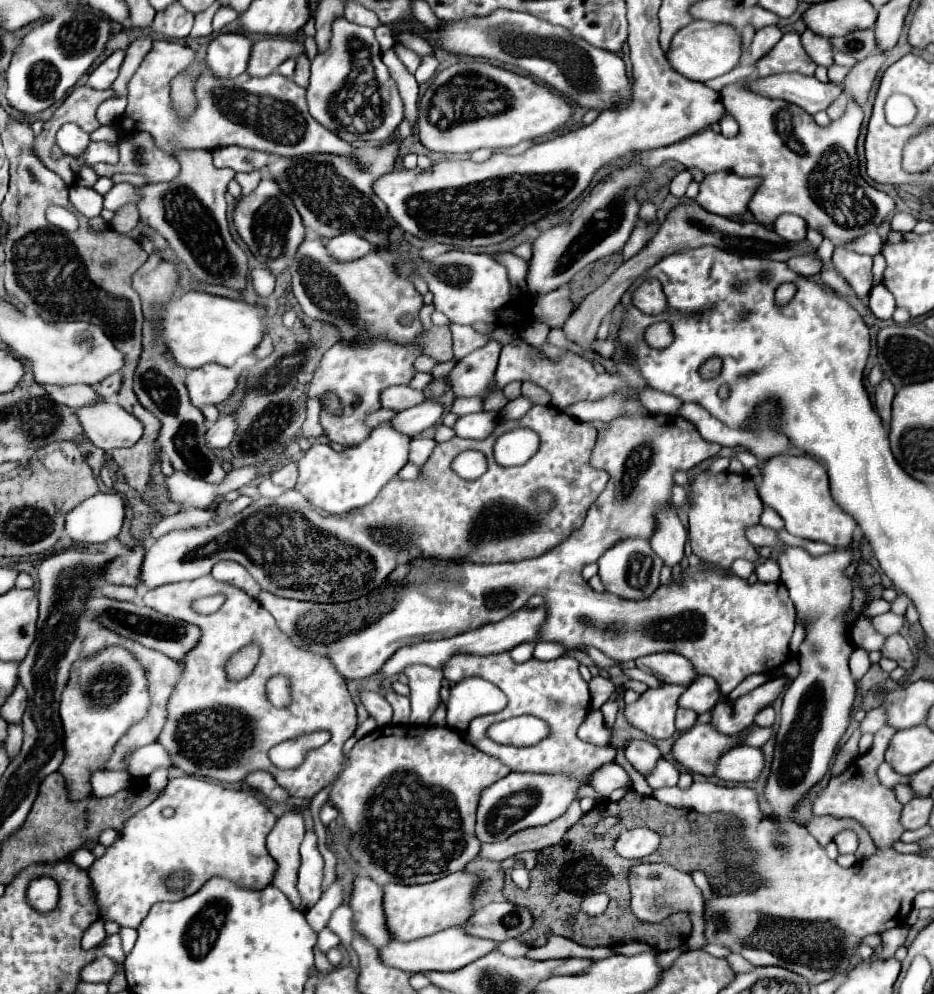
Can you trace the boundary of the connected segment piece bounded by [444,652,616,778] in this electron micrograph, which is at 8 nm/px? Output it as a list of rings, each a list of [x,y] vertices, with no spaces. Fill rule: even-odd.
[[[508,652],[490,654],[490,656],[454,654],[454,658],[450,658],[450,662],[446,662],[444,678],[446,680],[462,680],[468,676],[480,676],[480,678],[496,684],[508,698],[508,706],[504,708],[504,712],[474,718],[470,722],[466,734],[470,736],[470,742],[478,750],[502,760],[502,764],[506,764],[514,772],[548,772],[548,774],[568,772],[568,774],[576,774],[578,778],[582,778],[590,770],[596,770],[598,766],[612,762],[616,758],[616,750],[586,744],[576,736],[576,730],[584,722],[584,718],[588,714],[588,706],[590,706],[588,682],[584,682],[584,678],[580,676],[578,666],[580,666],[578,660],[572,656],[562,656],[562,658],[550,660],[550,662],[532,658],[528,662],[516,664],[508,656]],[[522,714],[530,714],[530,716],[544,720],[550,726],[550,736],[544,738],[542,742],[538,742],[534,746],[526,746],[526,748],[498,746],[496,742],[492,742],[486,736],[486,730],[490,724],[508,720],[514,716],[522,716]]]

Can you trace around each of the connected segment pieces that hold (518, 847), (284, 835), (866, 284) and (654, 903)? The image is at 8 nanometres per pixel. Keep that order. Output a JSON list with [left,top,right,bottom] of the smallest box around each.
[[480,802,582,860],[268,808,304,908],[832,246,872,296],[630,864,708,950]]

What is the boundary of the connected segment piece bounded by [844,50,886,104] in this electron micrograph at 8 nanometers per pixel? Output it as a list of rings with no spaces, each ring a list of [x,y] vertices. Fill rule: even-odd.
[[[878,50],[870,58],[856,62],[844,80],[844,92],[850,98],[854,98],[858,104],[864,104],[868,98],[868,92],[872,88],[872,82],[876,78],[876,72],[884,64],[884,60],[886,60],[886,52]]]

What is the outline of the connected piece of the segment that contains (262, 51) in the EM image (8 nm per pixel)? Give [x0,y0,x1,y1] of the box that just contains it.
[248,38,304,76]

